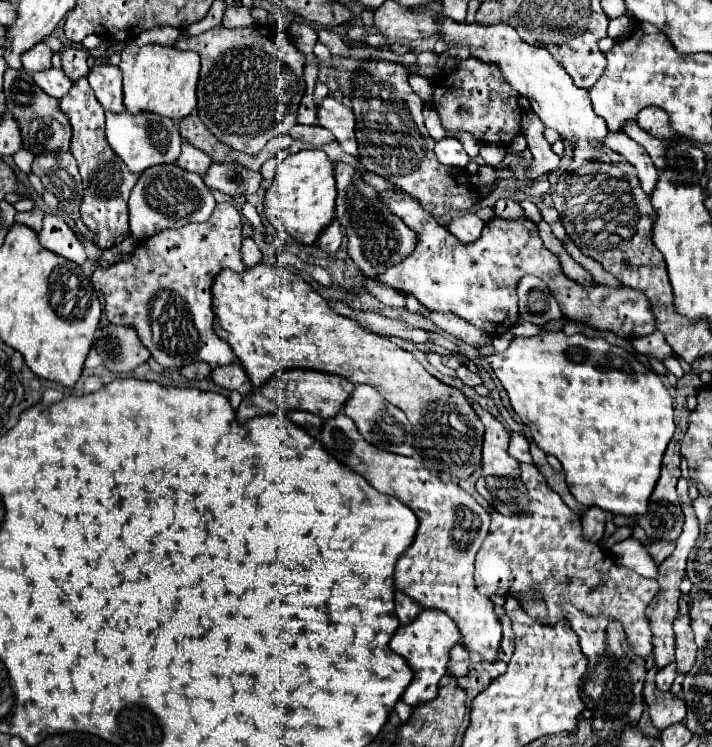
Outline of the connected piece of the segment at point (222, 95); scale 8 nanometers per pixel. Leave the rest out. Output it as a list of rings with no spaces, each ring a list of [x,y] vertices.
[[[218,25],[198,37],[180,37],[174,45],[178,49],[196,51],[200,55],[200,85],[196,89],[198,115],[210,129],[210,133],[224,145],[248,155],[256,155],[268,139],[282,135],[296,125],[296,111],[306,89],[302,77],[306,67],[306,55],[290,41],[284,29],[274,29],[268,25],[226,29]]]

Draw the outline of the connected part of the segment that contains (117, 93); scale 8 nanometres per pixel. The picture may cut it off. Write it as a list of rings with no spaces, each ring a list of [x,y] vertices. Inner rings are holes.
[[[94,65],[90,69],[88,81],[96,93],[98,103],[104,107],[104,111],[120,113],[124,111],[122,103],[122,71],[114,65]]]

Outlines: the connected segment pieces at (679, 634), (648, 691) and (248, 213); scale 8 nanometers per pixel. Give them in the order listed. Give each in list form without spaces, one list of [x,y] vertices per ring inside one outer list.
[[[678,615],[674,619],[674,633],[676,633],[676,667],[678,673],[688,673],[696,663],[696,643],[690,627],[688,615]]]
[[[646,681],[644,683],[644,699],[648,705],[648,713],[652,719],[652,725],[656,729],[666,729],[674,723],[684,721],[686,717],[686,705],[674,697],[670,691],[660,691],[654,681]]]
[[[246,202],[242,205],[241,211],[243,215],[250,221],[252,226],[265,235],[265,226],[258,212],[256,211],[256,208],[250,203]]]

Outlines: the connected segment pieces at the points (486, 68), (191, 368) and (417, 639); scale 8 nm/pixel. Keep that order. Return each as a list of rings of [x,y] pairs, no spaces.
[[[474,57],[458,63],[458,69],[448,77],[436,79],[434,109],[446,131],[466,131],[480,143],[508,145],[520,133],[522,111],[518,107],[518,93],[502,79],[498,67],[480,63]]]
[[[192,363],[192,365],[182,367],[180,371],[182,371],[182,375],[188,377],[188,379],[204,379],[204,377],[210,375],[212,369],[208,367],[208,363]]]
[[[424,609],[410,625],[400,627],[396,635],[390,641],[390,647],[394,653],[406,659],[406,663],[412,667],[412,683],[406,687],[402,701],[410,707],[422,705],[432,701],[438,695],[438,681],[446,675],[446,663],[450,649],[460,641],[460,633],[456,629],[456,623],[442,611]]]

